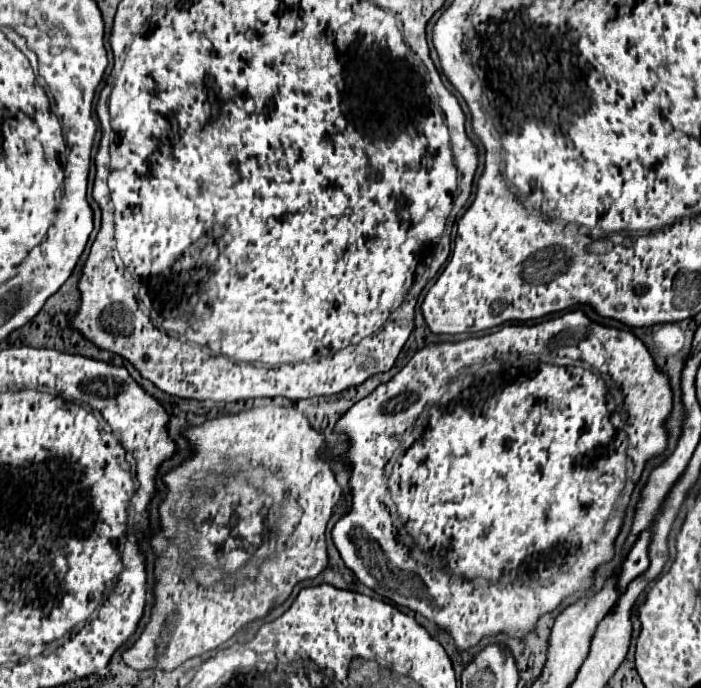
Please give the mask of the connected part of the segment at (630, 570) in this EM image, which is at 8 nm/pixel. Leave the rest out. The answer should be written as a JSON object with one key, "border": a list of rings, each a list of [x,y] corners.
{"border":[[[644,530],[622,566],[622,574],[618,578],[620,592],[626,590],[630,580],[634,580],[638,574],[646,572],[646,568],[648,568],[648,544],[650,544],[650,530]]]}

